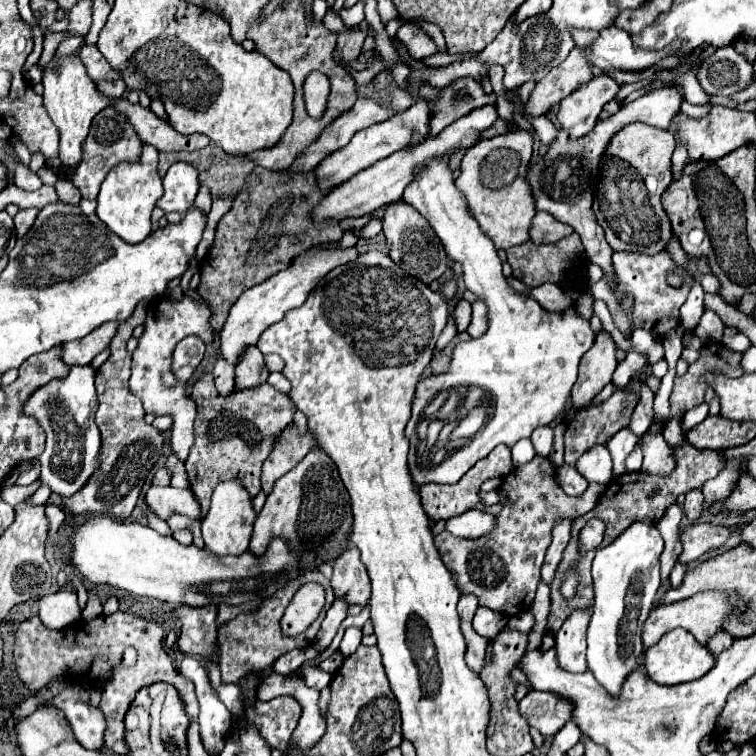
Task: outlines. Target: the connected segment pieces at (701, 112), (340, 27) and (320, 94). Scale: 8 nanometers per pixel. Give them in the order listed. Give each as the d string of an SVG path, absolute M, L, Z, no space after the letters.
M683 102L683 104L681 104L681 112L683 112L685 116L689 116L689 118L701 118L701 116L705 116L709 110L711 110L709 104L701 104L701 106L695 106L695 104L689 104L689 102Z
M331 7L328 8L322 22L332 32L343 33L346 31L345 24L342 19L333 12Z
M313 72L305 80L305 104L307 112L313 118L321 118L327 106L327 99L330 93L330 83L325 74Z

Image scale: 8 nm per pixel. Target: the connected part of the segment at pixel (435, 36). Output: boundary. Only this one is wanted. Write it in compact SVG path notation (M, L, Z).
M422 18L418 19L418 22L422 30L434 40L439 52L445 52L445 38L441 29L432 23L426 23Z

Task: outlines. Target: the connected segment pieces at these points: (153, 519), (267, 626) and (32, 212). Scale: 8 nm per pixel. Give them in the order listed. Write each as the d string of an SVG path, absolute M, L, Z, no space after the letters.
M145 506L145 512L147 513L148 525L157 531L159 534L164 536L172 536L173 532L169 528L166 521L161 520L156 514L151 512L151 509Z
M303 570L301 576L289 580L281 590L277 590L277 594L273 594L271 598L267 598L257 612L253 614L241 614L237 616L235 620L231 620L229 624L225 626L219 626L219 668L221 672L221 678L224 683L238 683L239 679L243 677L251 670L263 670L265 666L271 666L279 656L287 654L289 650L293 648L307 648L311 642L305 638L305 634L299 634L299 636L283 636L281 632L281 616L285 612L285 608L289 606L293 594L299 590L301 584L305 582L319 582L323 588L325 588L325 606L317 618L317 622L313 622L309 626L311 632L317 632L319 630L319 624L323 622L327 610L331 608L335 596L333 596L333 588L329 584L329 580L319 572L319 570Z
M27 208L27 210L19 210L17 212L17 216L13 218L15 220L15 228L17 228L17 236L21 236L21 234L25 234L29 230L29 226L35 220L35 216L37 216L37 208Z

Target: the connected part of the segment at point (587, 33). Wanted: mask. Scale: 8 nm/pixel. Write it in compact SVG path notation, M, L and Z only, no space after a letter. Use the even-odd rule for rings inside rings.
M569 27L569 31L577 47L585 47L587 44L593 42L599 34L594 30L580 30L571 27Z

